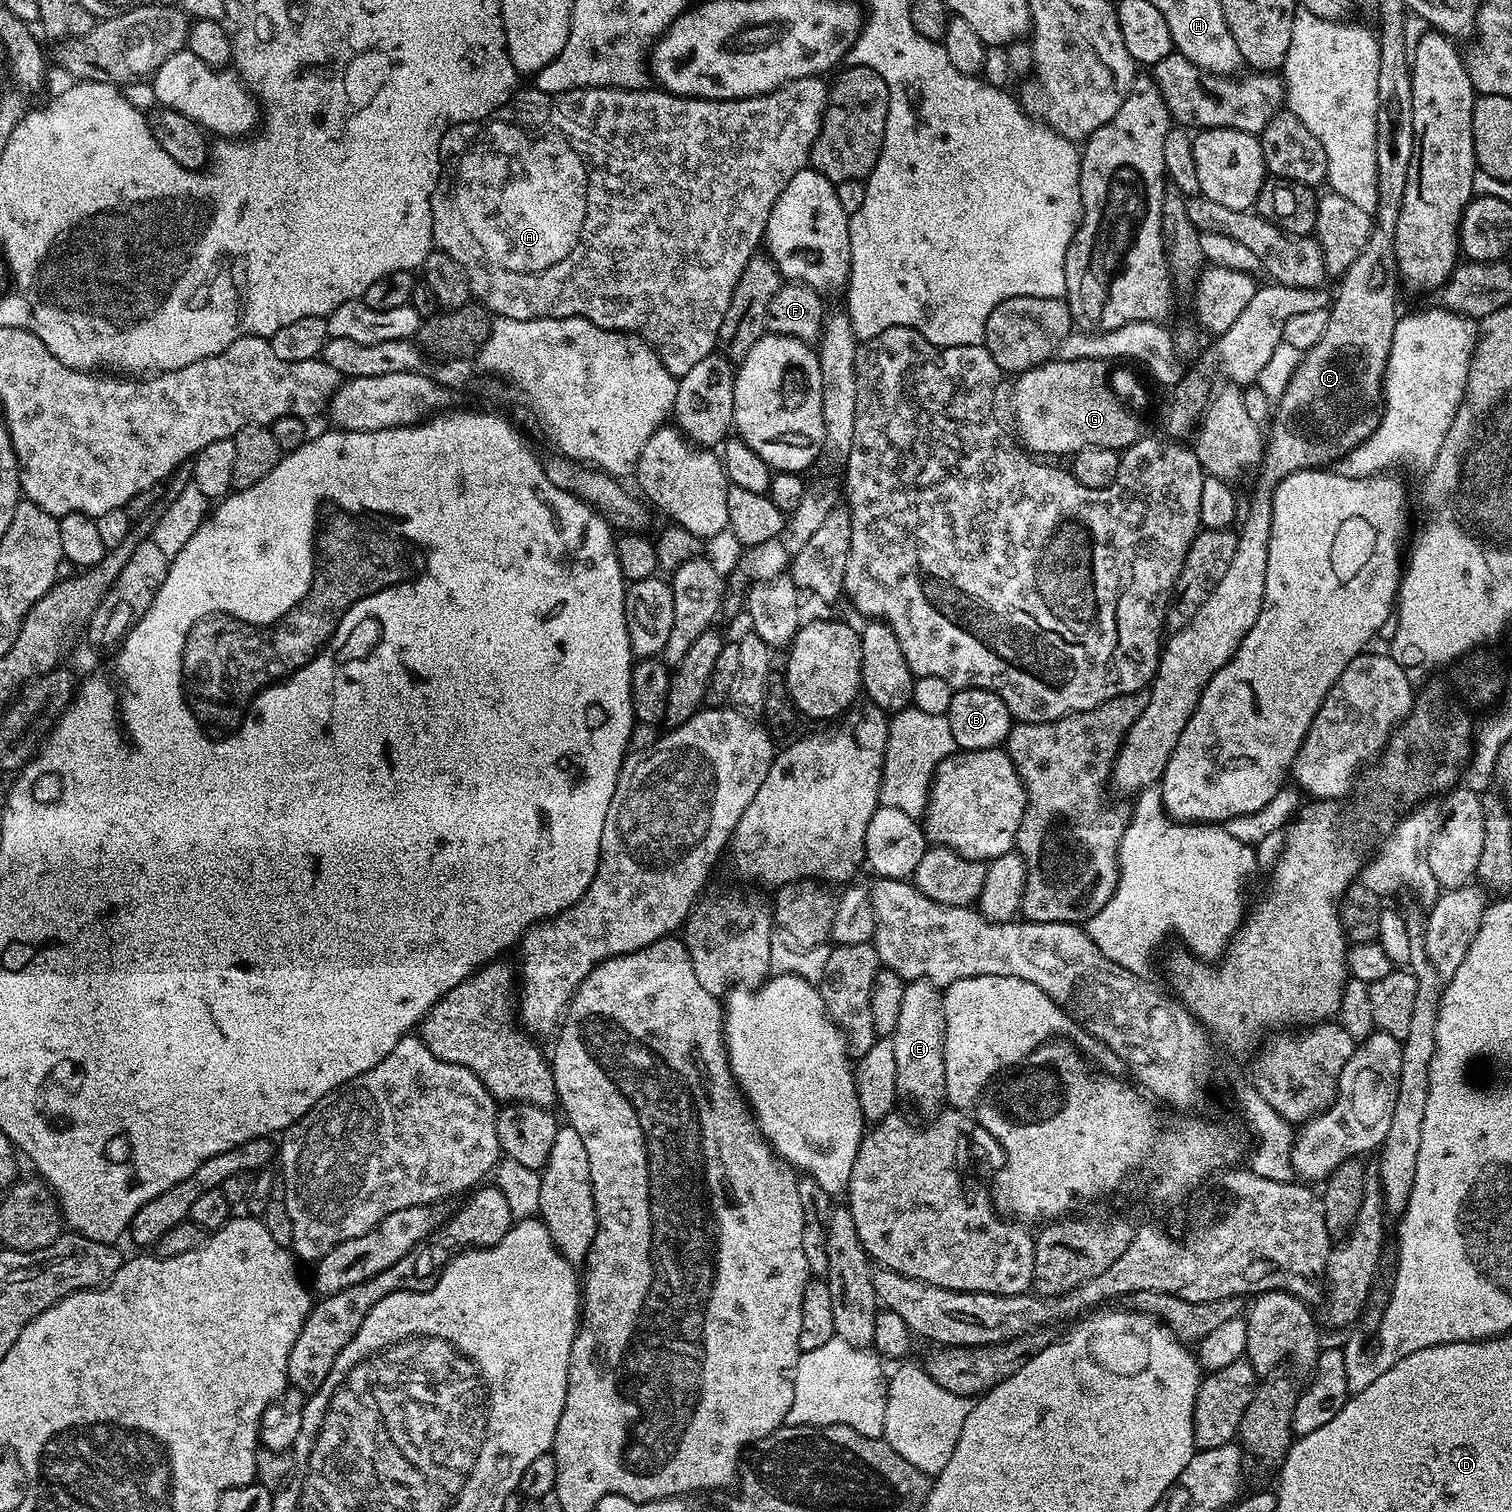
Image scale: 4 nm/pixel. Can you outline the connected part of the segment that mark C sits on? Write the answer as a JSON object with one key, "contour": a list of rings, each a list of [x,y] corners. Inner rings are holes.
{"contour":[[[1375,221],[1372,222],[1372,231],[1369,232],[1367,240],[1364,241],[1362,247],[1357,251],[1354,262],[1348,264],[1348,268],[1339,277],[1340,289],[1336,292],[1336,301],[1333,302],[1332,308],[1333,312],[1330,312],[1328,316],[1328,325],[1324,328],[1324,335],[1318,338],[1318,343],[1320,343],[1320,348],[1315,348],[1316,352],[1309,350],[1312,356],[1303,353],[1303,357],[1308,360],[1308,364],[1300,361],[1296,369],[1300,371],[1300,376],[1294,376],[1296,380],[1290,378],[1289,382],[1292,383],[1292,388],[1286,386],[1285,390],[1288,392],[1288,396],[1282,394],[1279,398],[1278,403],[1275,405],[1274,410],[1276,410],[1280,416],[1276,415],[1273,411],[1270,416],[1270,420],[1276,423],[1276,440],[1272,440],[1272,448],[1267,445],[1263,445],[1262,448],[1262,459],[1258,465],[1258,473],[1260,472],[1260,481],[1256,484],[1256,493],[1252,496],[1252,505],[1248,508],[1248,513],[1244,516],[1244,525],[1238,528],[1238,538],[1237,538],[1237,549],[1234,550],[1233,560],[1229,564],[1229,569],[1226,570],[1226,574],[1223,575],[1222,580],[1217,582],[1217,586],[1210,593],[1209,597],[1206,598],[1205,602],[1192,616],[1187,617],[1186,623],[1188,624],[1185,628],[1180,628],[1172,637],[1167,637],[1166,643],[1163,645],[1162,651],[1160,653],[1160,662],[1156,665],[1156,675],[1152,677],[1150,681],[1150,689],[1152,688],[1152,693],[1146,696],[1144,700],[1144,709],[1140,711],[1139,716],[1136,717],[1136,721],[1129,726],[1127,732],[1124,733],[1123,740],[1120,741],[1119,748],[1116,749],[1116,754],[1114,759],[1110,764],[1110,784],[1117,788],[1120,792],[1132,792],[1131,794],[1139,793],[1141,790],[1149,787],[1153,782],[1159,781],[1160,777],[1164,775],[1164,768],[1168,764],[1169,758],[1172,757],[1172,747],[1176,744],[1177,737],[1180,736],[1180,731],[1183,730],[1184,724],[1191,715],[1193,709],[1196,708],[1196,701],[1199,699],[1200,693],[1205,684],[1208,683],[1210,679],[1217,670],[1225,664],[1225,662],[1230,659],[1232,653],[1235,652],[1237,644],[1240,643],[1241,636],[1245,636],[1250,630],[1250,626],[1258,618],[1260,613],[1260,603],[1264,601],[1264,575],[1266,574],[1266,554],[1268,553],[1268,535],[1270,534],[1270,522],[1272,521],[1272,489],[1275,488],[1278,481],[1280,481],[1283,476],[1289,476],[1292,472],[1297,472],[1303,468],[1320,468],[1321,466],[1331,465],[1334,461],[1337,461],[1342,455],[1351,451],[1358,443],[1368,438],[1371,434],[1375,425],[1377,423],[1376,418],[1372,414],[1372,407],[1377,407],[1378,401],[1382,396],[1382,379],[1384,367],[1386,366],[1387,356],[1389,354],[1389,346],[1391,342],[1391,335],[1393,333],[1393,328],[1398,319],[1398,311],[1396,312],[1396,288],[1398,289],[1397,281],[1394,277],[1397,275],[1396,271],[1396,255],[1394,254],[1394,228],[1384,228],[1384,224],[1378,224]]]}

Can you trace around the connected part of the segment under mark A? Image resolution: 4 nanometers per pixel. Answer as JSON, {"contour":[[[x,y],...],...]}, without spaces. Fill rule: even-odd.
{"contour":[[[820,76],[798,78],[764,96],[747,96],[741,100],[700,100],[696,96],[675,96],[663,90],[648,92],[631,88],[575,88],[564,92],[564,100],[556,104],[564,116],[556,116],[556,112],[548,116],[552,124],[544,124],[544,120],[540,120],[536,128],[528,128],[524,120],[514,120],[512,116],[508,120],[489,118],[457,124],[440,139],[440,183],[438,190],[432,194],[433,245],[460,264],[464,277],[468,279],[469,293],[489,313],[505,320],[542,320],[547,316],[561,320],[567,316],[581,316],[599,328],[639,336],[654,349],[657,359],[671,376],[684,376],[690,366],[709,356],[717,347],[726,306],[730,306],[734,286],[746,262],[761,243],[774,202],[782,194],[786,182],[790,182],[790,178],[794,178],[794,174],[809,163],[812,143],[820,132],[824,106],[828,100],[829,85],[822,81]],[[566,106],[582,106],[582,122],[590,122],[590,130],[596,130],[596,136],[616,144],[618,152],[626,158],[626,166],[616,166],[620,180],[604,182],[604,192],[598,192],[598,184],[594,184],[592,196],[588,192],[590,130],[570,118],[566,114]]]}

